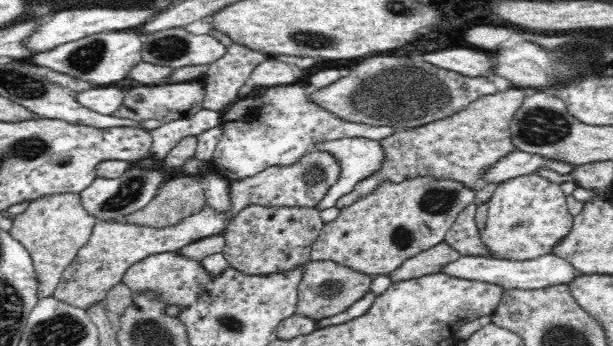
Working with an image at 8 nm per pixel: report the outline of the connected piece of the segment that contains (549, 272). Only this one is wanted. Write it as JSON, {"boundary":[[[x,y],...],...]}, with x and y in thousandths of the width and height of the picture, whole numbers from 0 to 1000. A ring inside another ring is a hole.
{"boundary":[[[892,731],[881,743],[861,751],[832,751],[824,746],[757,743],[724,772],[721,789],[750,801],[754,806],[786,812],[809,821],[829,835],[884,835],[897,824],[927,821],[945,801],[943,780],[925,749]]]}

